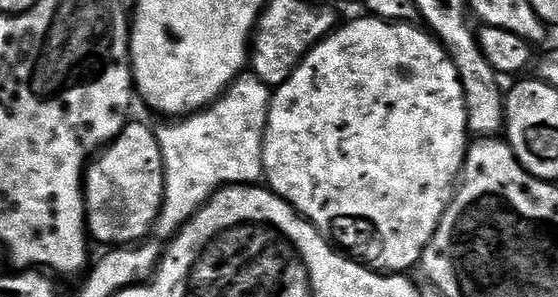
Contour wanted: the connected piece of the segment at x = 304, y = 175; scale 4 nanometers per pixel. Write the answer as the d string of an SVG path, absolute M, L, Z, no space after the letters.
M364 17L357 18L346 26L345 23L338 25L333 33L328 34L318 46L314 46L313 51L293 69L288 80L272 91L261 157L265 169L263 178L268 189L278 194L288 206L292 206L325 239L344 251L348 257L371 270L401 274L409 272L412 266L416 267L420 263L443 212L453 198L454 189L461 177L461 167L465 164L465 152L471 142L467 124L467 104L459 72L455 72L455 64L428 29L408 22L390 22L383 18Z

